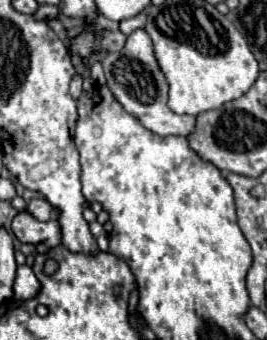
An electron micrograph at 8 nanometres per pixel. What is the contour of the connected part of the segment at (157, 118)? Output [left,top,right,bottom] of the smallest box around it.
[103,30,197,136]

